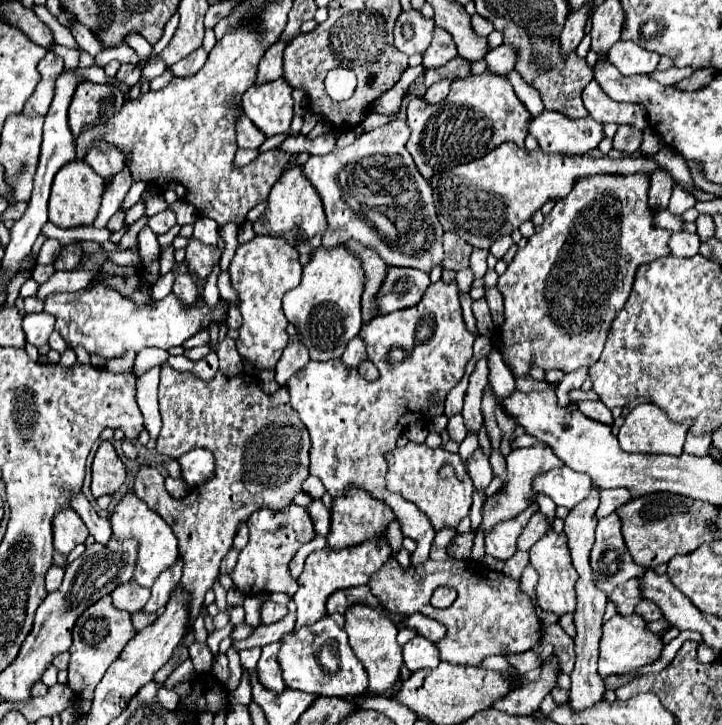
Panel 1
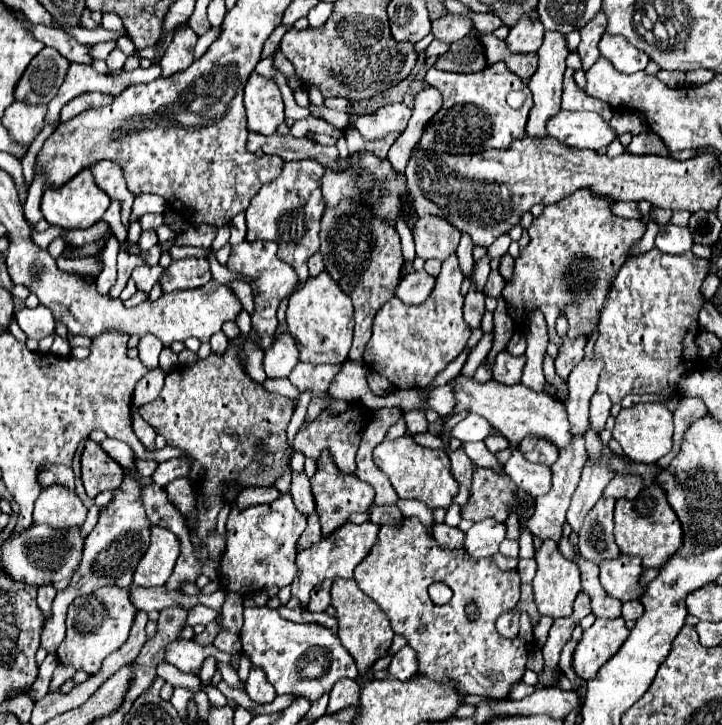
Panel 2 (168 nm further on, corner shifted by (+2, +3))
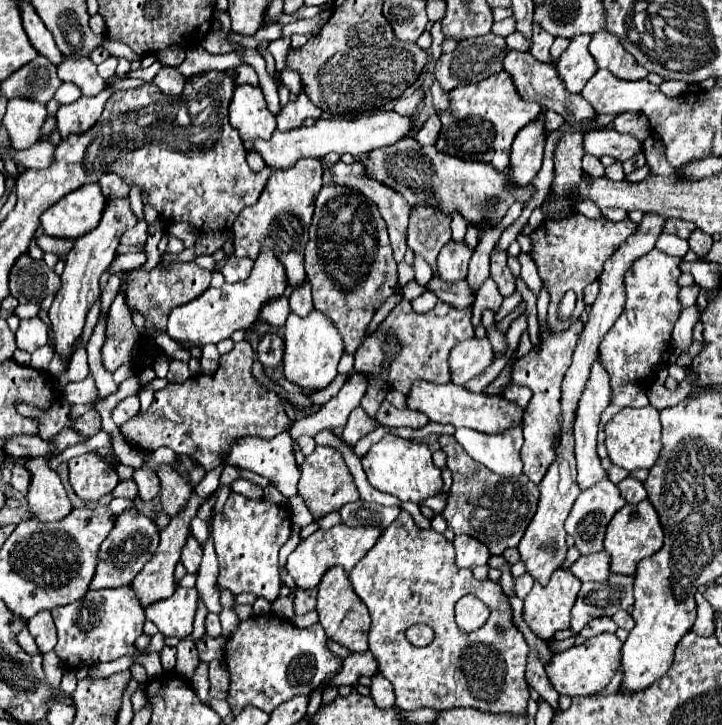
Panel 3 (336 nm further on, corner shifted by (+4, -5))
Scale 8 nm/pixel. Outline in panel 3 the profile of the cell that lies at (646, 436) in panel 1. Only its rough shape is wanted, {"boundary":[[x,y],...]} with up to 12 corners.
{"boundary":[[623,408],[605,424],[609,460],[649,468],[661,452],[659,410]]}

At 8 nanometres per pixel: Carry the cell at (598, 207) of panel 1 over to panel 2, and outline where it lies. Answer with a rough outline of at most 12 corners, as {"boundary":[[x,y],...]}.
{"boundary":[[585,188],[527,230],[507,314],[541,310],[549,340],[591,338],[645,234]]}

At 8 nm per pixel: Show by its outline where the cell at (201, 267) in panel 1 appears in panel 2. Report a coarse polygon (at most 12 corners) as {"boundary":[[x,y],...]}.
{"boundary":[[207,258],[173,260],[163,292],[199,288],[209,280]]}

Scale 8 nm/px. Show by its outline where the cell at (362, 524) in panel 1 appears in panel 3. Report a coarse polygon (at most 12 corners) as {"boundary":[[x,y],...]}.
{"boundary":[[317,446],[301,464],[299,494],[319,520],[359,492],[343,454]]}

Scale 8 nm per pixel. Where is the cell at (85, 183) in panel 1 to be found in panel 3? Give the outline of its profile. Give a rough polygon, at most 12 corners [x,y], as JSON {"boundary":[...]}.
{"boundary":[[85,184],[41,214],[47,236],[75,240],[97,226],[105,202]]}

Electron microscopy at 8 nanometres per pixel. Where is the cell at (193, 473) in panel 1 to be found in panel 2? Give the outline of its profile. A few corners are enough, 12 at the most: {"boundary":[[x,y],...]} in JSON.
{"boundary":[[171,458],[161,462],[153,482],[167,486],[175,478],[187,478],[191,458]]}

